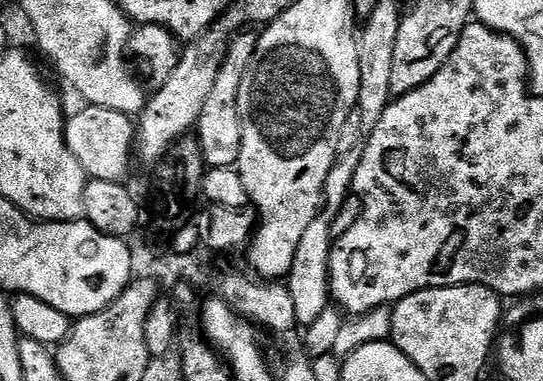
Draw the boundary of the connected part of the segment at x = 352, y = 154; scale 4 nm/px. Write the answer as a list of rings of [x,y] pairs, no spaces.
[[[359,143],[336,159],[323,189],[323,207],[313,218],[313,224],[309,224],[305,236],[301,236],[301,244],[297,244],[297,256],[293,256],[293,268],[286,276],[285,285],[289,296],[293,296],[293,308],[297,311],[300,327],[305,328],[313,324],[313,320],[317,320],[317,316],[321,316],[321,312],[325,312],[325,308],[332,301],[331,277],[329,276],[329,260],[333,245],[331,225],[334,224],[337,213],[341,212],[345,200],[352,193],[357,167],[363,155],[363,147],[364,145]]]

